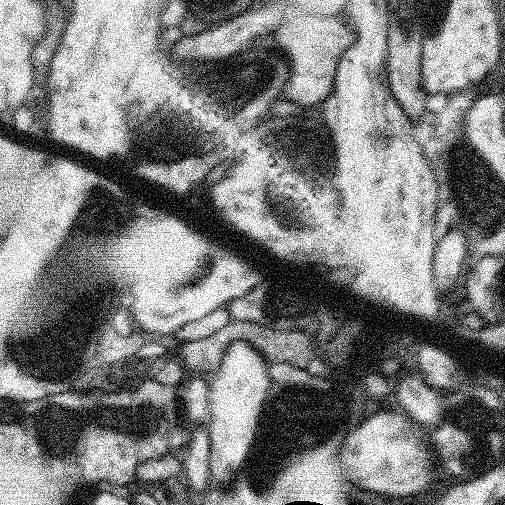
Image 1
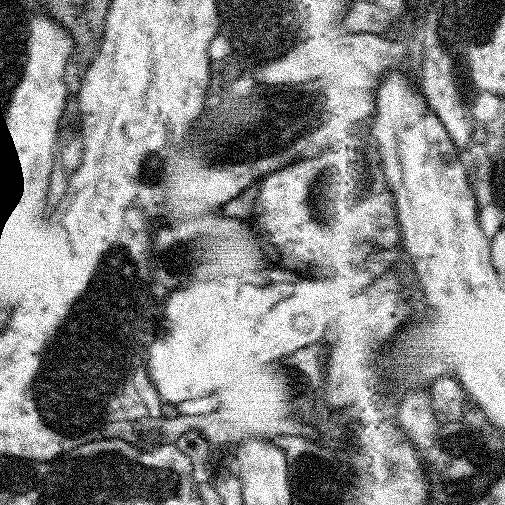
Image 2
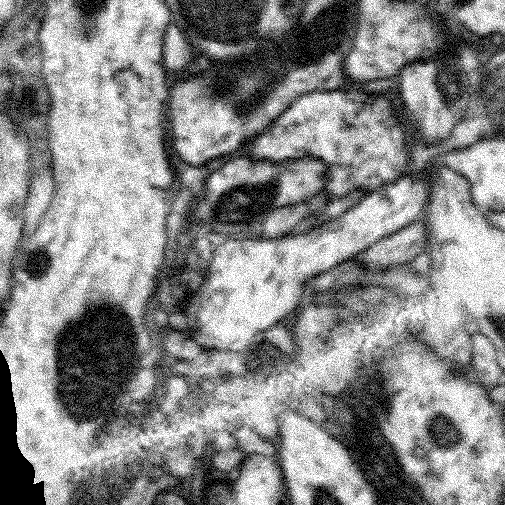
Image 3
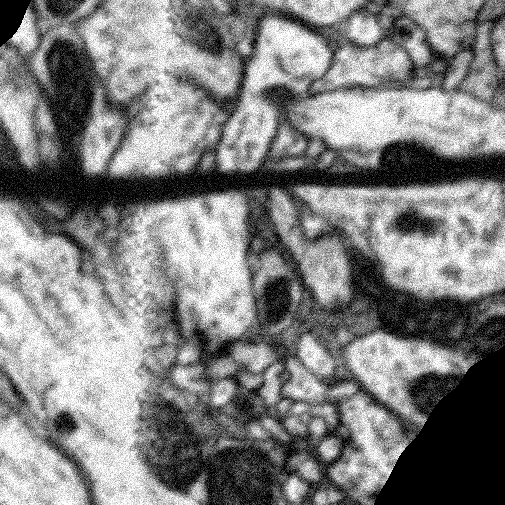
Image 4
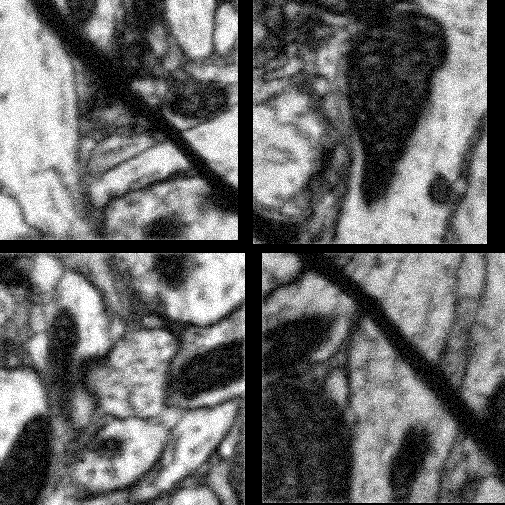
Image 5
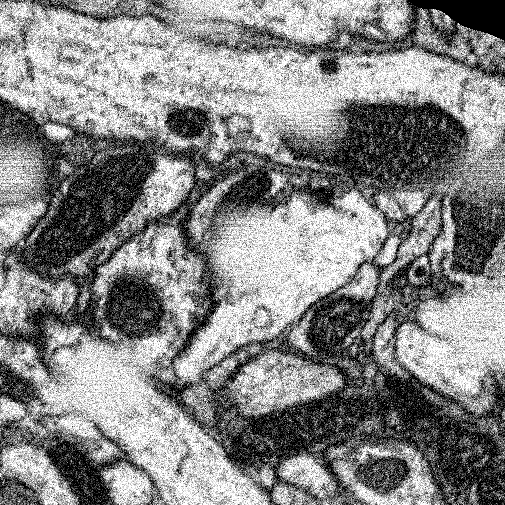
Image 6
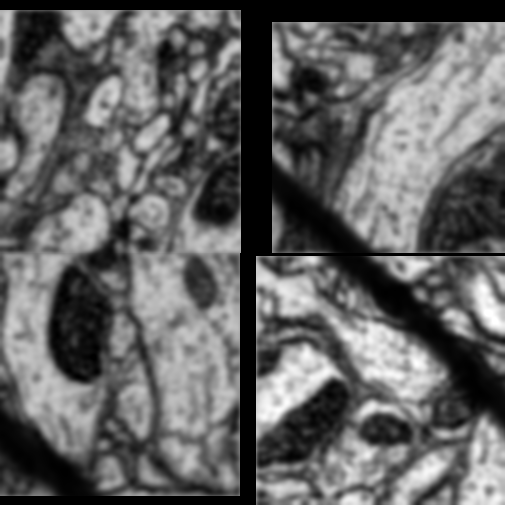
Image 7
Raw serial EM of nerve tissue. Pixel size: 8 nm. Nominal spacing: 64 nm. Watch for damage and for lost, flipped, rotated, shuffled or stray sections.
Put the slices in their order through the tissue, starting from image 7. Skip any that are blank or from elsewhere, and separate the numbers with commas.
7, 4, 3, 5, 6, 2, 1

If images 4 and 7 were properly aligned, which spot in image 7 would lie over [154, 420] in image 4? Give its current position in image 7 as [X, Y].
[209, 225]

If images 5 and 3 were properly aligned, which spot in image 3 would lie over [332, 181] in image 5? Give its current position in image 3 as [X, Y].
[172, 282]

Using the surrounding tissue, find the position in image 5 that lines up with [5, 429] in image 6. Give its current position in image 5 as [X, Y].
[15, 345]

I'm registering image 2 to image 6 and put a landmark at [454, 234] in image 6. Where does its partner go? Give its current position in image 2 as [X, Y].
[143, 461]

